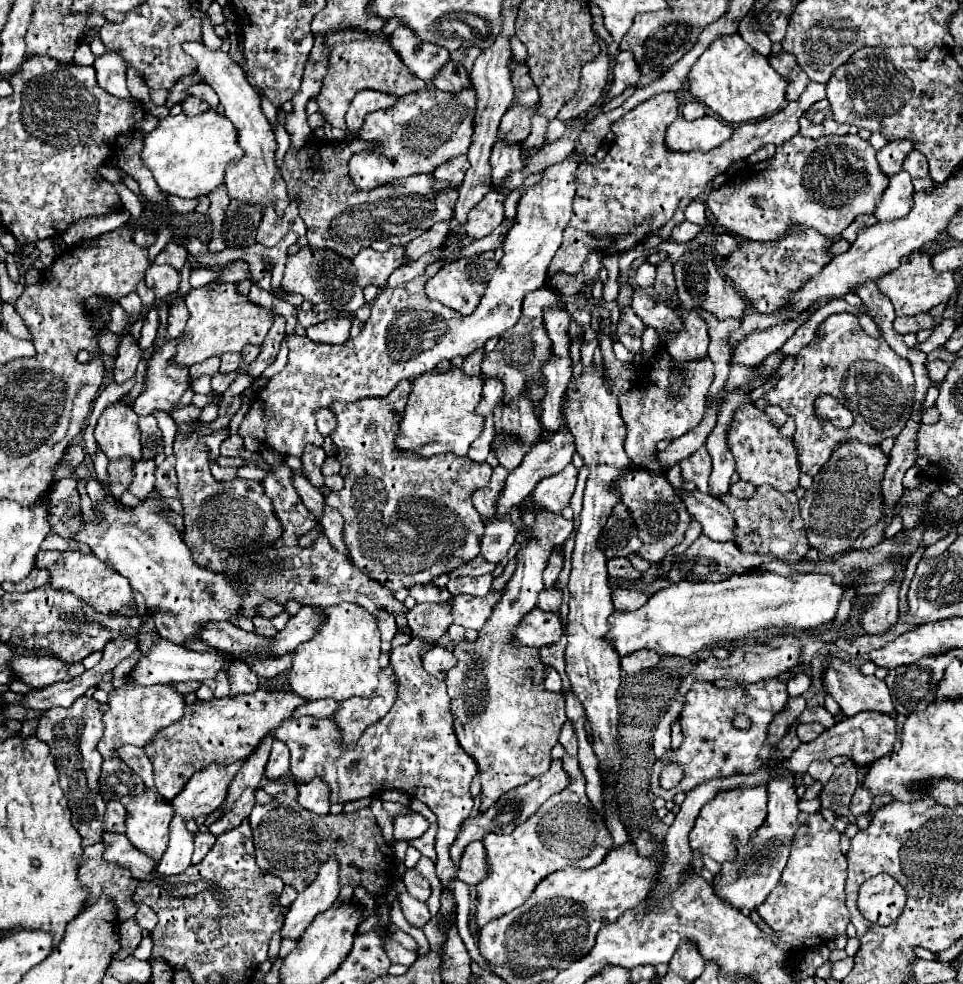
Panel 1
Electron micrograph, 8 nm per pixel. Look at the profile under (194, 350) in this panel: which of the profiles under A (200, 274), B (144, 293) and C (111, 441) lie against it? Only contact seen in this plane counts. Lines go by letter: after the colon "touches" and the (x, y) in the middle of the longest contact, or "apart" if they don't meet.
A: touches (200, 286)
B: apart
C: apart

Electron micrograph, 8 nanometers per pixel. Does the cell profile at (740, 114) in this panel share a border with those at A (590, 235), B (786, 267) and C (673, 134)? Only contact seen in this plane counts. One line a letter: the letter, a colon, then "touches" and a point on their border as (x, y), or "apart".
A: touches (763, 117)
B: apart
C: touches (723, 121)

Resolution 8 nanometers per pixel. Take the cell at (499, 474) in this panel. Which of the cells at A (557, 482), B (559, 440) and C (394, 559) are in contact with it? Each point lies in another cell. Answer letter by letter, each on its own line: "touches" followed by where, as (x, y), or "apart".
A: apart
B: touches (499, 495)
C: touches (474, 493)

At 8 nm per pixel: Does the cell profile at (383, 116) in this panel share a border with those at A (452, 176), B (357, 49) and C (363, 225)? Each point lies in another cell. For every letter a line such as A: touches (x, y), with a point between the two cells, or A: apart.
A: touches (447, 163)
B: touches (413, 92)
C: touches (351, 177)

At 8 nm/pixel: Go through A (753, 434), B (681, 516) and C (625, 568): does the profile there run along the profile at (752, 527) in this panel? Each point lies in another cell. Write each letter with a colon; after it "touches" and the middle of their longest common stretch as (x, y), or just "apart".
A: touches (774, 488)
B: apart
C: apart

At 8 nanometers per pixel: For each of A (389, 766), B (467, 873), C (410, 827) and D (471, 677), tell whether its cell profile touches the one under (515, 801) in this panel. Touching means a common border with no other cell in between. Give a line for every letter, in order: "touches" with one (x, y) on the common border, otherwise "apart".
A: touches (453, 842)
B: touches (463, 850)
C: apart
D: touches (518, 786)

